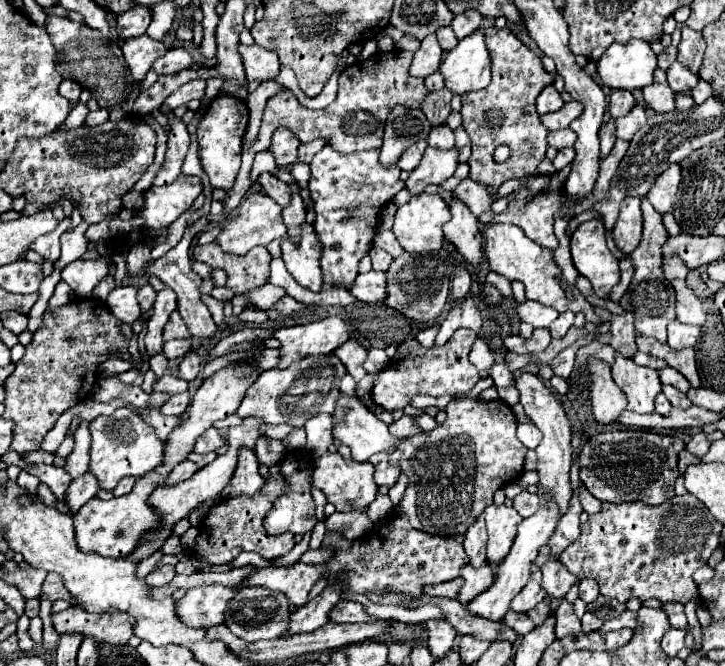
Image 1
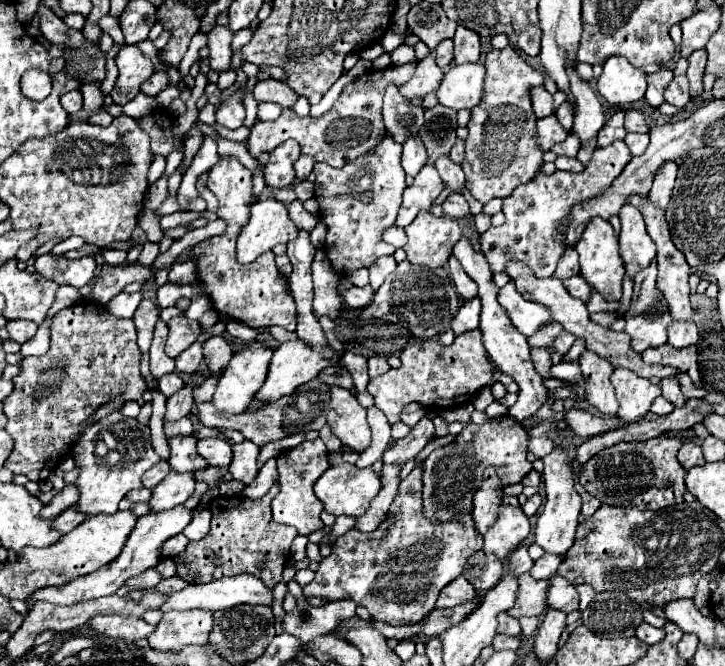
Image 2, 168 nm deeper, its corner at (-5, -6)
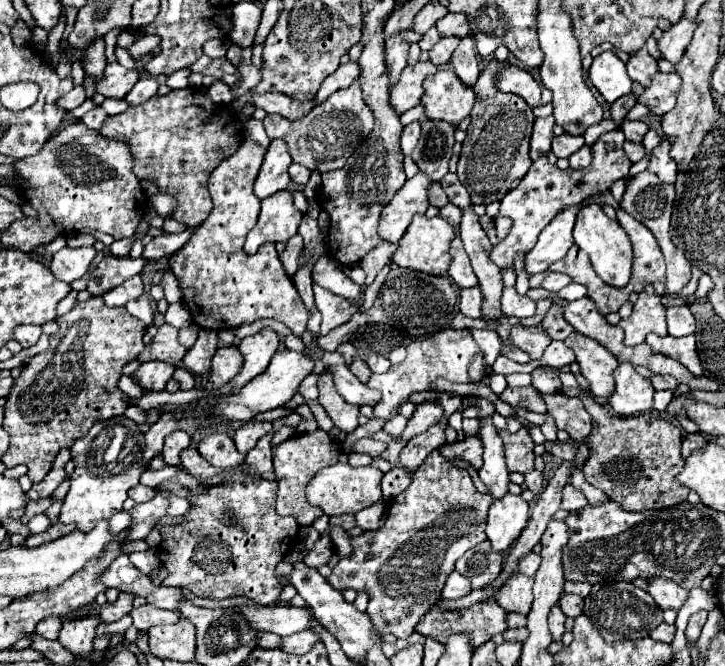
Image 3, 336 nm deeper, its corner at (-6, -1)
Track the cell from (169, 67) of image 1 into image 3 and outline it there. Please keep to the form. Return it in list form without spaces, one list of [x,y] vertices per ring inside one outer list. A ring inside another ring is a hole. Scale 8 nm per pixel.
[[[146,75],[146,77],[140,77],[140,81],[134,85],[134,89],[126,95],[126,101],[130,105],[140,105],[140,103],[146,103],[156,93],[158,93],[158,81],[156,81],[156,77]]]

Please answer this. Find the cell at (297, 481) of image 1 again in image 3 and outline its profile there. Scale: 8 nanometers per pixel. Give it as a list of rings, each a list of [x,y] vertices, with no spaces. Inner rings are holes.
[[[316,429],[314,433],[300,433],[298,437],[290,437],[280,445],[272,447],[272,459],[274,459],[274,473],[278,479],[278,497],[276,497],[276,511],[278,515],[292,515],[300,525],[312,525],[318,517],[324,515],[318,507],[310,505],[306,499],[306,485],[312,481],[312,477],[338,461],[340,447],[336,447],[334,441],[330,441],[328,433],[322,429]]]

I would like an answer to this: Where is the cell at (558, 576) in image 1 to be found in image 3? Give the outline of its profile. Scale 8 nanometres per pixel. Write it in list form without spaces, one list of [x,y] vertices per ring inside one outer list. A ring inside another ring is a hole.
[[[562,593],[560,597],[560,609],[564,611],[566,617],[578,617],[582,613],[584,607],[584,599],[580,595],[572,595],[572,593]]]

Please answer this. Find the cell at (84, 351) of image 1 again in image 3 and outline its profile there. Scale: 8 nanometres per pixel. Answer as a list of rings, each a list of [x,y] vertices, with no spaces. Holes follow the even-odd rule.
[[[90,297],[90,299],[84,301],[84,303],[76,303],[76,305],[72,307],[72,311],[68,311],[68,313],[62,315],[62,317],[58,317],[56,323],[58,323],[60,329],[58,329],[56,335],[50,335],[50,347],[48,347],[44,353],[34,355],[34,357],[22,367],[22,373],[20,373],[20,377],[14,381],[12,391],[10,391],[10,395],[6,397],[6,405],[4,405],[6,413],[4,413],[4,425],[2,425],[2,427],[4,427],[4,429],[8,431],[8,435],[10,435],[10,449],[4,453],[2,463],[4,463],[4,465],[20,465],[20,463],[24,463],[24,465],[28,467],[28,477],[32,479],[32,483],[42,481],[44,475],[52,469],[52,461],[56,459],[56,455],[60,453],[60,449],[62,449],[62,447],[72,447],[72,443],[74,443],[76,439],[80,439],[80,437],[86,435],[86,431],[92,427],[94,421],[104,421],[104,419],[110,419],[110,417],[114,417],[114,415],[124,415],[124,411],[128,409],[130,403],[128,403],[128,395],[126,395],[124,391],[120,391],[118,379],[122,377],[124,365],[130,363],[130,361],[134,361],[134,359],[140,355],[140,351],[144,349],[142,335],[144,335],[146,325],[140,323],[138,319],[134,319],[132,315],[128,315],[128,311],[126,311],[124,307],[114,307],[114,309],[106,307],[102,297]]]

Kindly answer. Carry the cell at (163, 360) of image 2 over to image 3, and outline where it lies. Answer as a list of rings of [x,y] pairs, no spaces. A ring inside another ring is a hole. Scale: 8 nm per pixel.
[[[148,361],[142,363],[136,371],[134,377],[138,379],[142,389],[150,389],[150,391],[162,391],[168,383],[168,379],[174,373],[174,365],[172,363],[162,363],[162,361]]]

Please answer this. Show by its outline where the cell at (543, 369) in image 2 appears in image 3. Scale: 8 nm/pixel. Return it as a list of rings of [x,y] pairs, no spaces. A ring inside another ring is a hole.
[[[580,391],[580,399],[594,421],[594,429],[586,439],[586,443],[592,447],[592,453],[582,467],[584,479],[590,485],[604,491],[610,501],[620,503],[628,511],[664,509],[686,501],[690,489],[680,485],[676,479],[676,475],[684,469],[684,459],[680,457],[680,427],[672,425],[672,421],[652,419],[648,415],[612,415],[586,391]]]

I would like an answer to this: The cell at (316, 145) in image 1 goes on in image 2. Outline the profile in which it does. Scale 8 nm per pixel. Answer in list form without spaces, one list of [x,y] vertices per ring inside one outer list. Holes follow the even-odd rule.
[[[299,156],[299,160],[293,164],[295,176],[297,176],[299,180],[307,180],[309,172],[313,170],[313,164],[315,164],[315,160],[313,160],[311,156]]]

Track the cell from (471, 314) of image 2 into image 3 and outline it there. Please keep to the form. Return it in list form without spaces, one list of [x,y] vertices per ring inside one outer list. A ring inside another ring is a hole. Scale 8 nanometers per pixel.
[[[480,287],[460,291],[460,313],[472,319],[482,317],[482,297],[466,297],[466,295],[482,295]]]

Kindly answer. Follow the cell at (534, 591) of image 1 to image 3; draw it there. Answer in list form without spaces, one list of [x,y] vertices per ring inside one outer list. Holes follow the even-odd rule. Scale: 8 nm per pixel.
[[[516,573],[506,585],[504,589],[500,589],[496,593],[496,601],[504,611],[516,611],[522,615],[528,615],[530,607],[532,607],[532,585],[534,585],[534,577]]]

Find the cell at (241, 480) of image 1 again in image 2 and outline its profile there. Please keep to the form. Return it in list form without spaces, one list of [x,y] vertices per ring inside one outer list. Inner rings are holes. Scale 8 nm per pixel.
[[[249,440],[233,444],[233,462],[229,466],[231,476],[243,484],[251,484],[251,480],[257,476],[257,456],[259,448]]]

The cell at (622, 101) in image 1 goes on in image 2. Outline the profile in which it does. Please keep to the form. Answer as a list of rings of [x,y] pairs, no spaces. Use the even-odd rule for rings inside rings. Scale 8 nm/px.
[[[627,110],[627,116],[625,116],[625,130],[627,132],[649,132],[647,124],[645,124],[645,118],[639,110]]]

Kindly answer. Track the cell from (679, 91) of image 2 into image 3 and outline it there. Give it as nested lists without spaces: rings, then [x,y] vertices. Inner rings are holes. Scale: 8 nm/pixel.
[[[658,73],[652,85],[644,89],[638,101],[652,107],[652,113],[662,117],[676,105],[676,91],[680,89],[680,77],[676,73]]]

